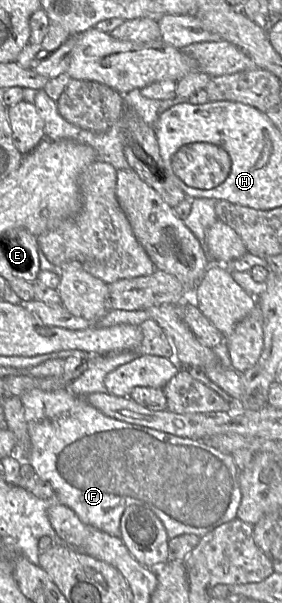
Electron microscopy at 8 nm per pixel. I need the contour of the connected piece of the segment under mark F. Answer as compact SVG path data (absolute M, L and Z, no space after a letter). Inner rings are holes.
M66 388L67 398L41 400L36 394L28 392L21 397L24 405L24 417L27 423L28 434L31 442L29 464L33 468L38 479L49 482L55 492L50 499L55 499L56 504L70 508L86 525L95 527L111 536L119 537L120 520L124 510L134 504L143 505L151 509L164 525L168 539L183 535L193 534L202 538L207 533L223 523L232 521L237 516L237 511L241 502L241 489L239 484L239 470L233 458L228 453L223 453L204 442L204 440L194 440L175 436L163 431L149 427L139 426L123 422L104 415L102 412L91 406L83 397L72 393Z

